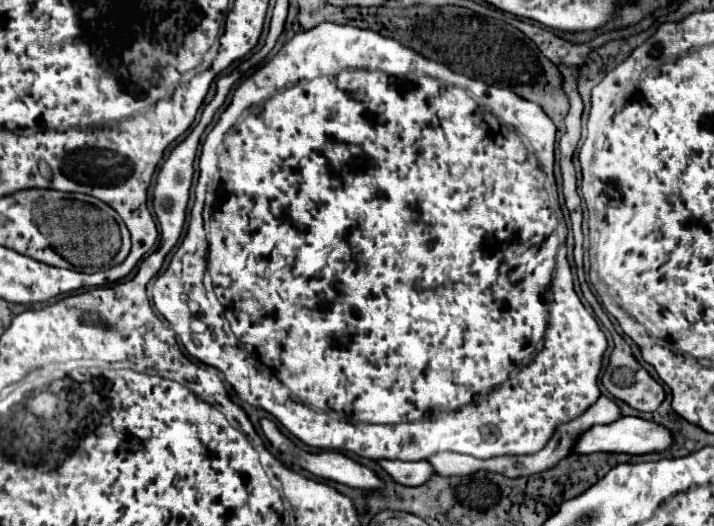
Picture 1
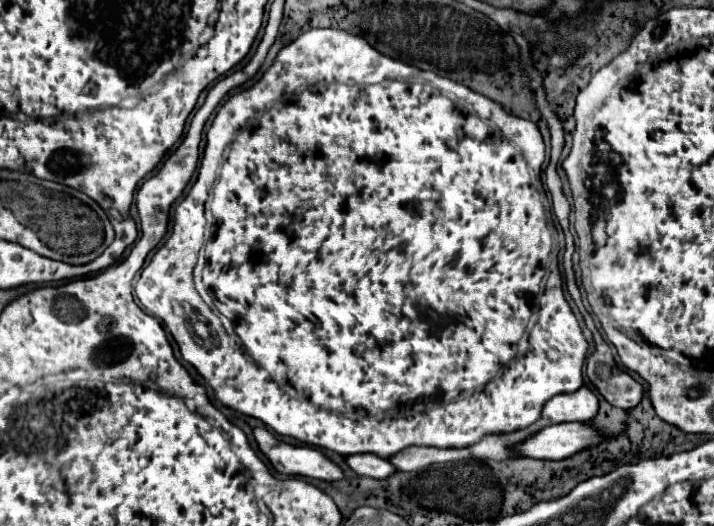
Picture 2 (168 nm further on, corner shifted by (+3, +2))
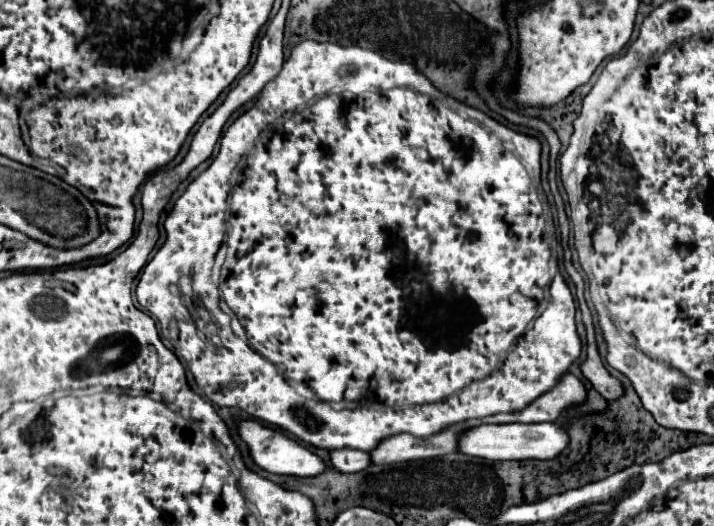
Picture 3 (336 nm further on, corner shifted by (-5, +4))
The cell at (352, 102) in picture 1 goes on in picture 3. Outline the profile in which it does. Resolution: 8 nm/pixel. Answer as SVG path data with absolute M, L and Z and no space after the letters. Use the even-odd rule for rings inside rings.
M302 41L292 49L292 55L288 61L284 61L282 71L262 89L252 109L242 113L228 127L212 165L198 179L194 179L184 195L176 201L172 215L168 215L164 223L166 241L140 275L138 301L154 318L156 325L157 321L160 323L159 333L168 333L168 327L176 323L180 331L180 355L188 363L196 385L212 403L220 407L234 407L256 419L278 425L290 431L294 437L320 449L350 447L372 451L372 447L376 447L376 443L388 435L412 433L416 437L424 437L464 419L522 411L528 403L532 403L534 397L552 389L558 383L558 377L568 371L574 359L580 357L582 343L574 323L576 305L568 285L562 279L558 258L552 254L562 252L562 246L551 211L552 206L541 184L540 143L534 137L516 133L496 123L484 112L446 97L426 76L416 71L412 63L390 61L380 53L360 49L356 45L340 47L336 43ZM224 219L226 240L220 247L222 239L218 241L218 227L224 235ZM228 231L240 231L242 235L242 267L226 267ZM192 275L218 275L221 282L220 308L230 317L235 336L240 341L246 341L246 349L230 351L232 345L215 347L211 334L217 334L219 329L212 321L207 328L210 337L203 337L199 332L192 315L181 301L184 292L189 290L187 278ZM288 381L304 381L304 385L314 393L314 399L302 397ZM330 403L342 403L344 409L334 409Z

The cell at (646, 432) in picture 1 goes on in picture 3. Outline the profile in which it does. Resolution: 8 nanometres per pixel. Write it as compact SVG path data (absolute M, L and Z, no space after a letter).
M510 423L510 425L478 425L458 435L458 453L486 459L486 461L526 461L526 459L554 459L568 445L564 427L556 423Z

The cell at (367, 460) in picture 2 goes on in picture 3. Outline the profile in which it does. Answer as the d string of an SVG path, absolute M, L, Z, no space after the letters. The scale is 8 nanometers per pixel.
M344 447L344 449L330 451L330 463L340 473L356 473L356 471L362 471L364 467L368 467L370 459L368 459L368 453L364 453L364 451Z

